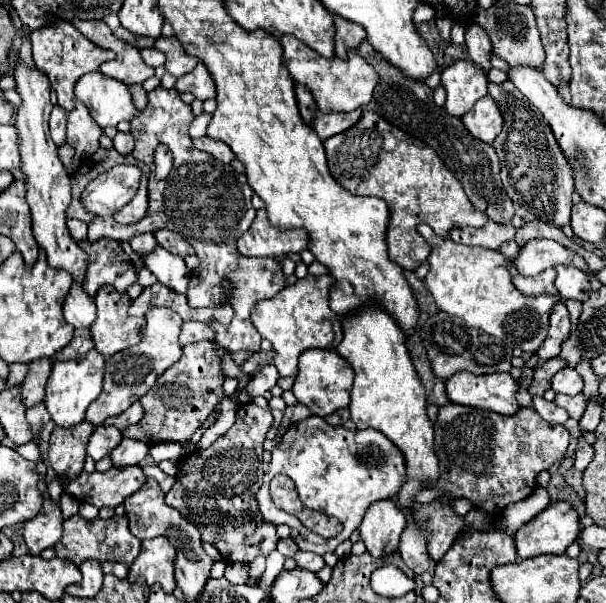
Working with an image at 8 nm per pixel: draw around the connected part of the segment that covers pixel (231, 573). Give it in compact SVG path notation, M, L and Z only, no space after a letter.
M227 562L225 578L231 584L245 584L249 580L249 566L243 562Z

